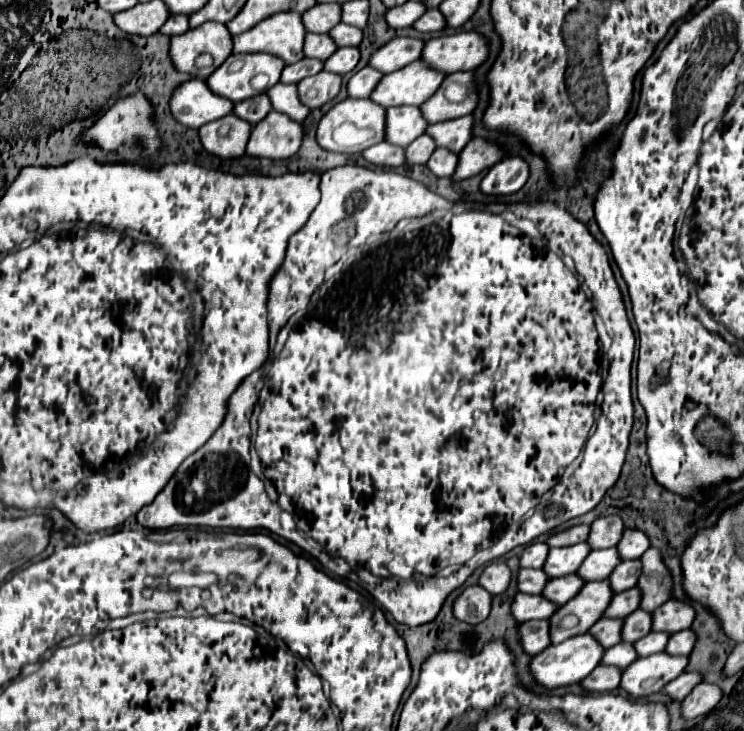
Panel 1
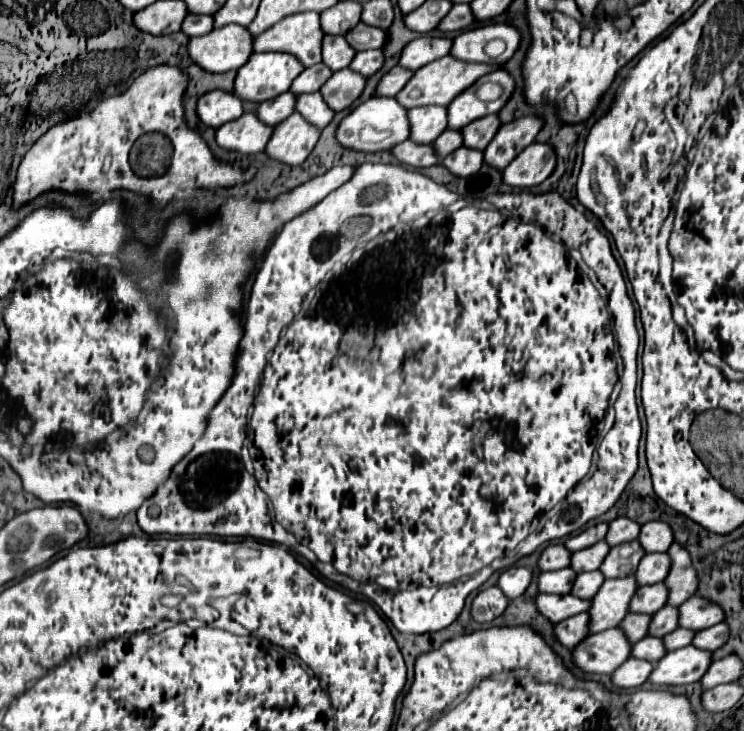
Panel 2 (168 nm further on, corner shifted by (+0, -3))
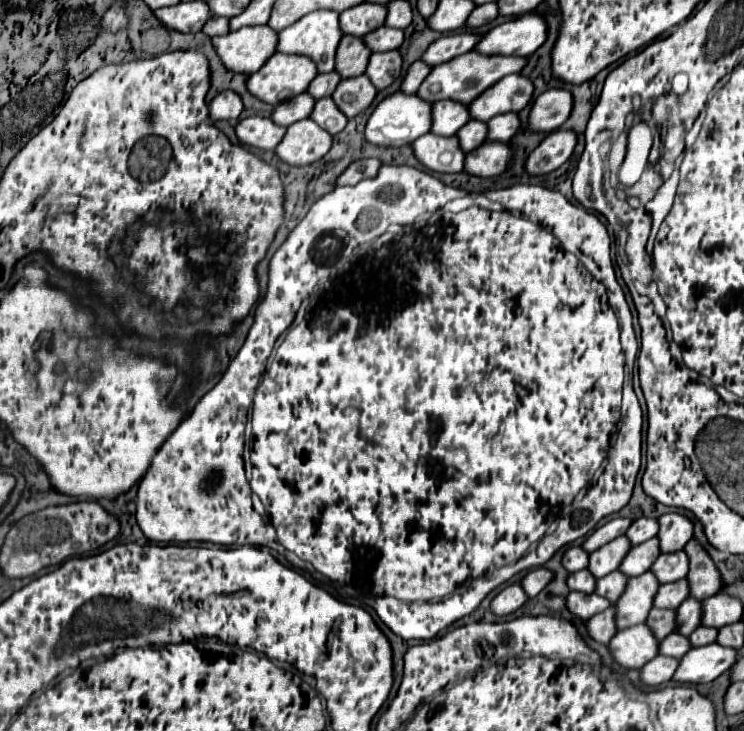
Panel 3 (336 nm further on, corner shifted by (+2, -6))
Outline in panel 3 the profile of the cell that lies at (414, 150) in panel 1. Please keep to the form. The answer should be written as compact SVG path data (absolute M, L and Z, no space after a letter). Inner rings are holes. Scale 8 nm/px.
M470 120L466 122L466 126L462 126L458 130L458 142L462 144L462 152L470 152L476 146L480 146L486 138L486 124L478 122L478 120Z

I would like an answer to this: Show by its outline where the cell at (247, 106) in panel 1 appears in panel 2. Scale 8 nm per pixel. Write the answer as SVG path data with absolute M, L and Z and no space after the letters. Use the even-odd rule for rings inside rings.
M286 91L284 95L272 99L272 101L264 101L258 105L256 115L260 117L260 121L268 123L268 125L278 125L284 119L288 119L294 113L296 107L296 95L292 91Z

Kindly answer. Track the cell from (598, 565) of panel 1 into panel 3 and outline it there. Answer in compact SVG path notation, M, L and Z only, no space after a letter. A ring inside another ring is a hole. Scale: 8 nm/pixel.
M650 538L638 546L632 546L630 548L630 554L624 556L622 564L618 566L618 570L624 574L624 576L640 576L644 574L646 570L650 570L652 562L658 558L660 554L660 548L658 548L658 540L656 538Z

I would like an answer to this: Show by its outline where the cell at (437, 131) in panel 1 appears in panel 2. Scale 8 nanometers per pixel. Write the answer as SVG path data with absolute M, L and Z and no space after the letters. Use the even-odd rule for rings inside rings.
M488 115L484 119L476 119L470 125L464 127L464 145L470 149L486 149L486 145L494 139L494 135L500 129L498 115Z

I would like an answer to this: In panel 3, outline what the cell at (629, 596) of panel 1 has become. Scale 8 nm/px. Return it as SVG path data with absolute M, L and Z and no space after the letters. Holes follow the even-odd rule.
M686 580L662 584L658 588L658 596L654 596L654 606L656 608L678 608L688 598L688 584Z

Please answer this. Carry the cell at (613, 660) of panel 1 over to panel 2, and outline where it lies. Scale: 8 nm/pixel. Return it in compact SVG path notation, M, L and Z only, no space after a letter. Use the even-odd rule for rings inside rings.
M644 637L644 641L634 643L634 649L632 649L632 657L646 659L652 663L658 663L666 653L668 651L664 647L664 639L660 637Z

